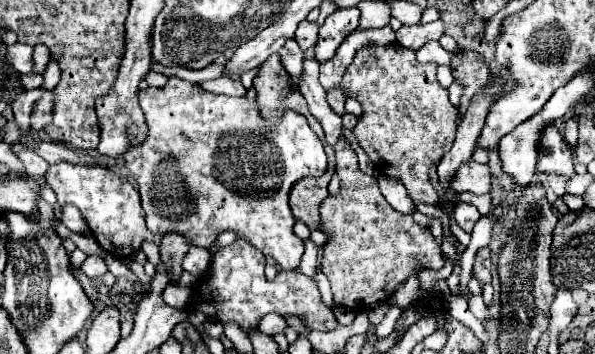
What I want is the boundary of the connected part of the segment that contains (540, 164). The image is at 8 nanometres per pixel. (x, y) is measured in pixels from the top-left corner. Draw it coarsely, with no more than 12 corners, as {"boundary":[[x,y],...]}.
{"boundary":[[554,124],[542,128],[537,170],[576,174],[572,148]]}

